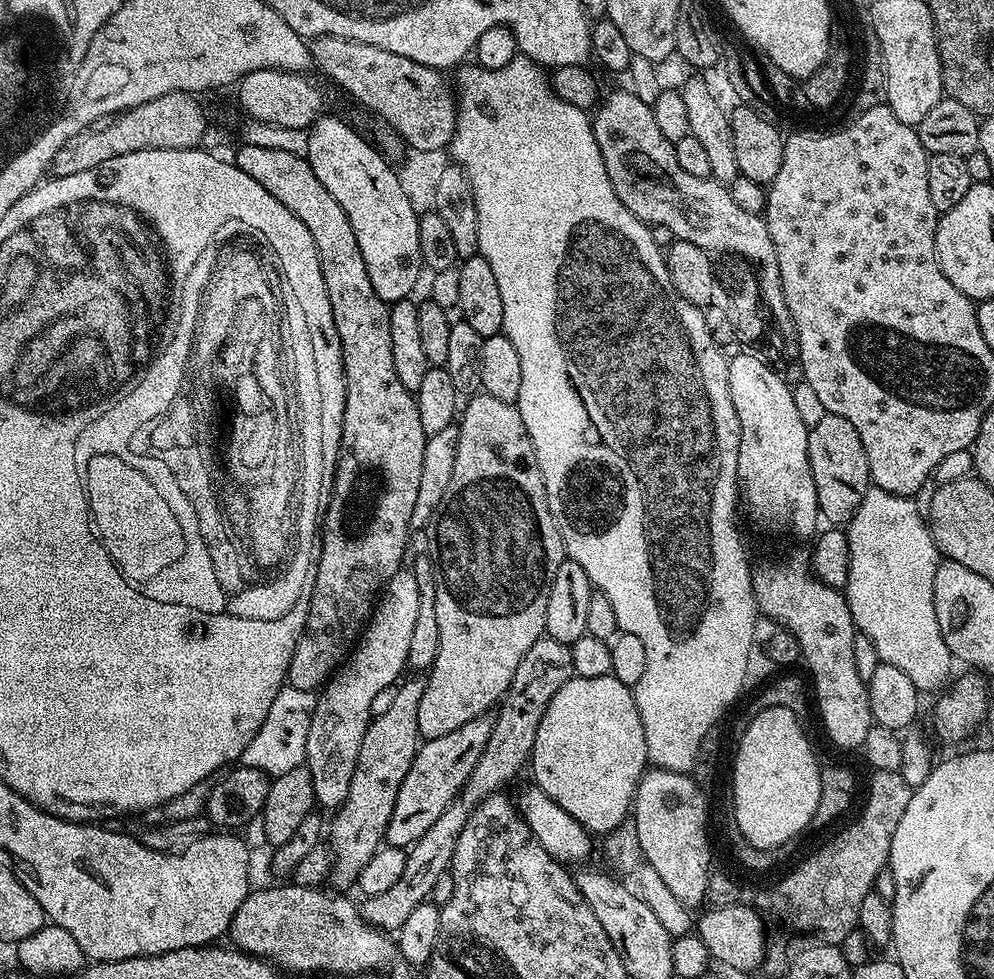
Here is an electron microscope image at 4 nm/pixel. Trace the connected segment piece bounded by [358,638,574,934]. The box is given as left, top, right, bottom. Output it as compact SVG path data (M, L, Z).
M542 638L538 642L534 642L534 646L530 646L530 650L526 650L526 658L522 658L522 662L518 662L518 670L514 674L510 686L505 690L503 700L495 709L490 730L490 742L486 742L486 750L482 750L482 758L478 758L478 766L474 766L470 778L464 783L462 791L452 799L450 806L446 806L446 810L442 810L442 818L438 818L438 822L434 822L434 826L430 826L430 830L426 830L426 834L422 834L422 838L418 838L418 842L407 849L406 870L402 870L402 878L398 878L398 882L394 882L394 886L390 886L390 890L385 890L383 894L369 896L363 901L364 904L359 905L358 911L367 924L373 924L375 928L379 928L385 933L395 934L400 931L402 922L406 922L407 916L419 904L425 903L431 897L434 882L438 882L438 877L449 871L454 846L458 842L458 834L462 832L462 826L466 824L472 811L487 796L497 795L503 789L500 787L507 780L514 779L523 764L525 767L529 763L534 738L538 738L538 726L542 726L542 714L546 714L546 706L550 706L550 698L554 698L554 694L558 694L558 690L562 690L562 686L566 686L566 682L573 679L573 676L572 649L569 645L557 640Z

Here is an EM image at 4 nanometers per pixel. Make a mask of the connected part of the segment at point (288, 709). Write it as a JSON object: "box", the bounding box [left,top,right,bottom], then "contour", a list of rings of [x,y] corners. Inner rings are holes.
{"box":[239,687,316,778],"contour":[[[285,687],[278,690],[278,698],[270,705],[270,710],[258,729],[258,734],[250,738],[250,746],[242,750],[239,763],[245,768],[262,770],[270,778],[287,774],[295,768],[303,768],[306,764],[306,737],[310,735],[310,718],[314,718],[316,692],[294,690]]]}

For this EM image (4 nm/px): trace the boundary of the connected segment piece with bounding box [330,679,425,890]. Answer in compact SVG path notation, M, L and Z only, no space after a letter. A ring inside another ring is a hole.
M406 680L397 687L390 710L368 725L362 738L362 750L358 750L354 778L350 778L350 790L335 809L333 816L336 817L330 820L330 847L334 857L330 880L340 890L359 881L362 866L366 866L384 844L386 826L390 814L394 814L394 802L398 802L398 786L402 786L402 778L406 778L406 770L410 770L410 762L414 762L416 750L422 743L418 730L418 702L422 702L425 681Z

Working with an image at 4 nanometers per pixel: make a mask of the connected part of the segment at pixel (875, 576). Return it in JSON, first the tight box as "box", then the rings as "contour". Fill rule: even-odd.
{"box":[846,486,954,694],"contour":[[[875,486],[869,487],[868,493],[862,498],[862,506],[858,506],[846,525],[850,542],[850,578],[846,595],[857,633],[874,642],[880,662],[902,670],[902,674],[914,682],[916,689],[927,694],[932,691],[935,693],[949,679],[948,671],[954,664],[954,657],[943,641],[938,615],[935,613],[934,576],[942,557],[936,549],[925,513],[916,502],[910,496],[899,496]]]}

